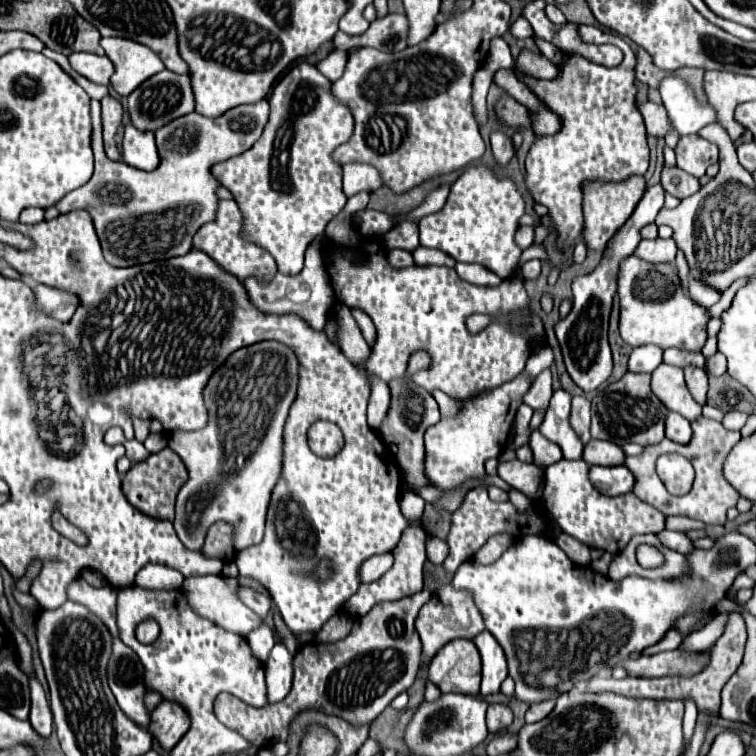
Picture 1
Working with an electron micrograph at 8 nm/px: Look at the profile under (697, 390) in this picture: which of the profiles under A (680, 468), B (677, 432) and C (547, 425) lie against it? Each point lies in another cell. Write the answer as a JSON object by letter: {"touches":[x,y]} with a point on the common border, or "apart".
{"A":"apart","B":"apart","C":"apart"}

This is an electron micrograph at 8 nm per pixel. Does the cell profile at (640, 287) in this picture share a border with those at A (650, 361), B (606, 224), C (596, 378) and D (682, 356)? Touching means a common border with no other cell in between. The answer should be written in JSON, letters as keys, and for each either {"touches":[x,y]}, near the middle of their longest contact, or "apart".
{"A":{"touches":[651,344]},"B":"apart","C":{"touches":[619,271]},"D":{"touches":[682,348]}}

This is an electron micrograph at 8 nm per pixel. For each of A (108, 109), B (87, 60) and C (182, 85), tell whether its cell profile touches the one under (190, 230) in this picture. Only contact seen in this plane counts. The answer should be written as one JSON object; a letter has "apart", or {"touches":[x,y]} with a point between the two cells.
{"A":{"touches":[102,132]},"B":{"touches":[83,75]},"C":{"touches":[177,117]}}

